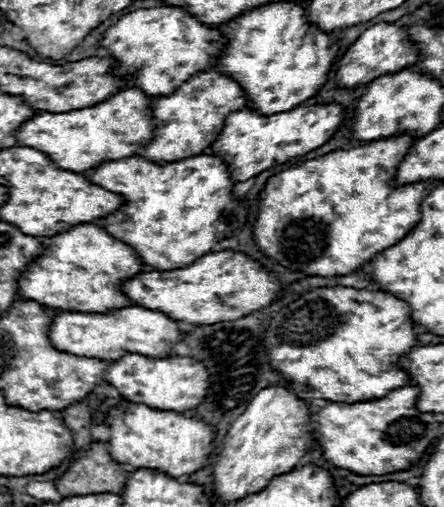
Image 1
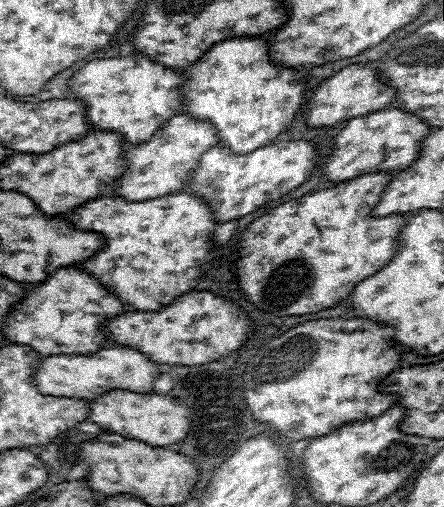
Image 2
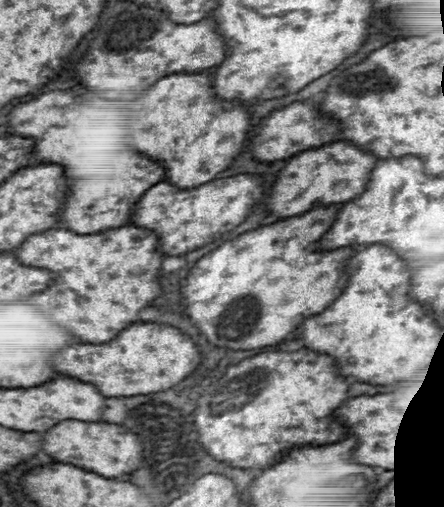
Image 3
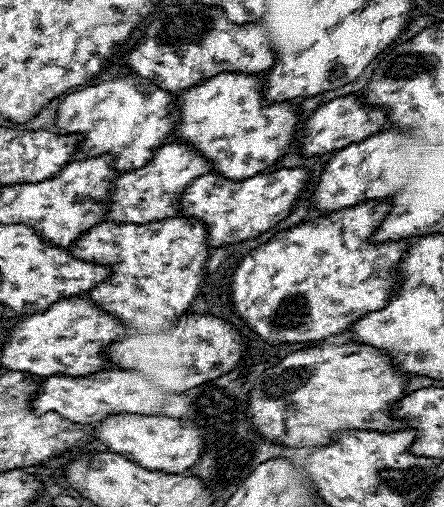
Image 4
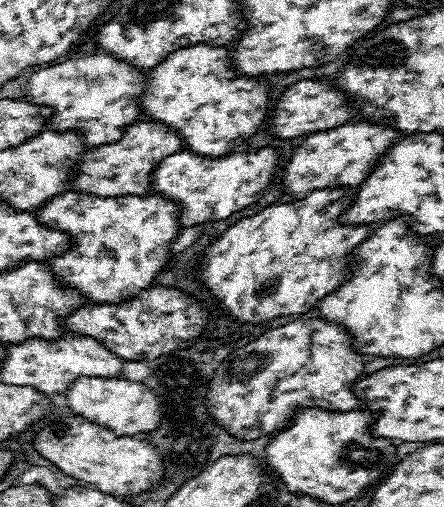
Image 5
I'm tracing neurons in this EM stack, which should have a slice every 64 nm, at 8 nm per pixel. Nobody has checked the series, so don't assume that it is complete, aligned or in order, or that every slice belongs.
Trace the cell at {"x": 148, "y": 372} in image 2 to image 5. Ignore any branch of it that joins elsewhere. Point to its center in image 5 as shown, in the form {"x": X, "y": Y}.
{"x": 49, "y": 366}

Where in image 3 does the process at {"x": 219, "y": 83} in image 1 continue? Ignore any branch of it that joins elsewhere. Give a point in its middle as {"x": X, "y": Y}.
{"x": 103, "y": 203}

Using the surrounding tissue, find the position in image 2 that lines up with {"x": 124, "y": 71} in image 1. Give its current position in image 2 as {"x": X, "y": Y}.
{"x": 110, "y": 116}

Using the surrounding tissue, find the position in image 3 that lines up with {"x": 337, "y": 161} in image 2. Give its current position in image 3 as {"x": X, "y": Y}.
{"x": 294, "y": 192}

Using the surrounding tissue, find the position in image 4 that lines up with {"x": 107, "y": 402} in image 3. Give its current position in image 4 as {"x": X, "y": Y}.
{"x": 176, "y": 398}

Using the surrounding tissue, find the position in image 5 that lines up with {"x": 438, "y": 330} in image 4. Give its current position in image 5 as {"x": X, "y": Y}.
{"x": 408, "y": 307}

